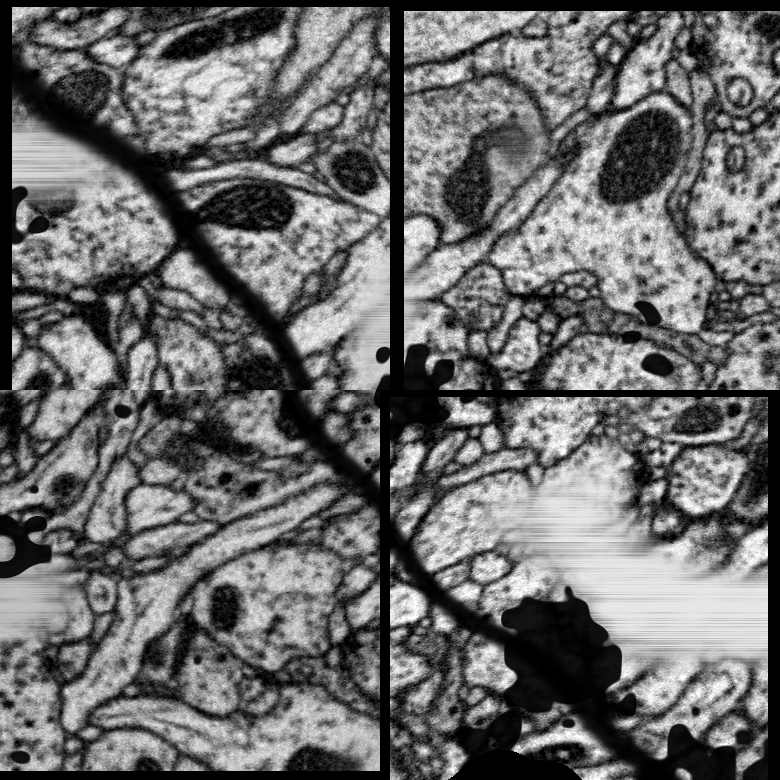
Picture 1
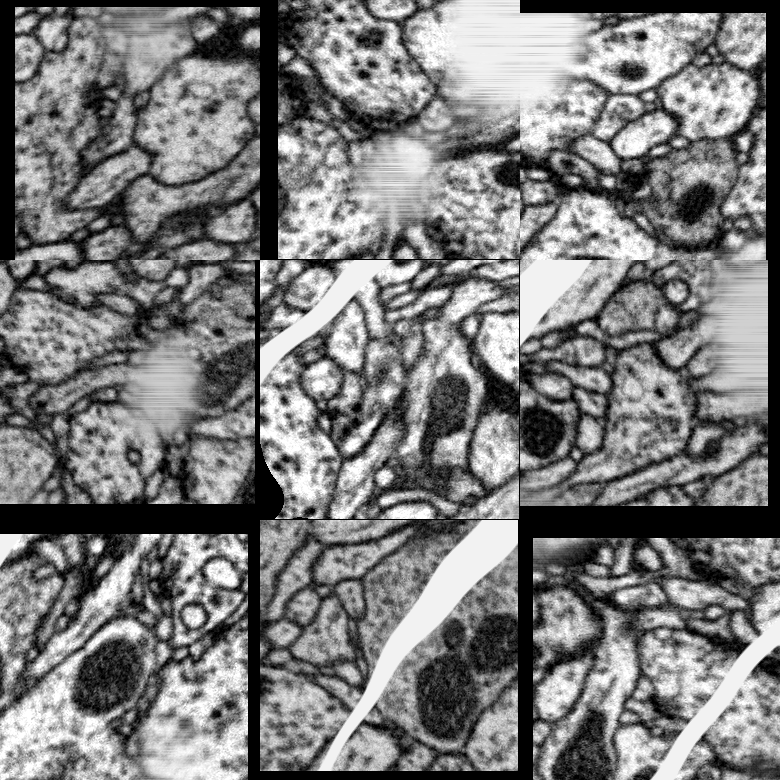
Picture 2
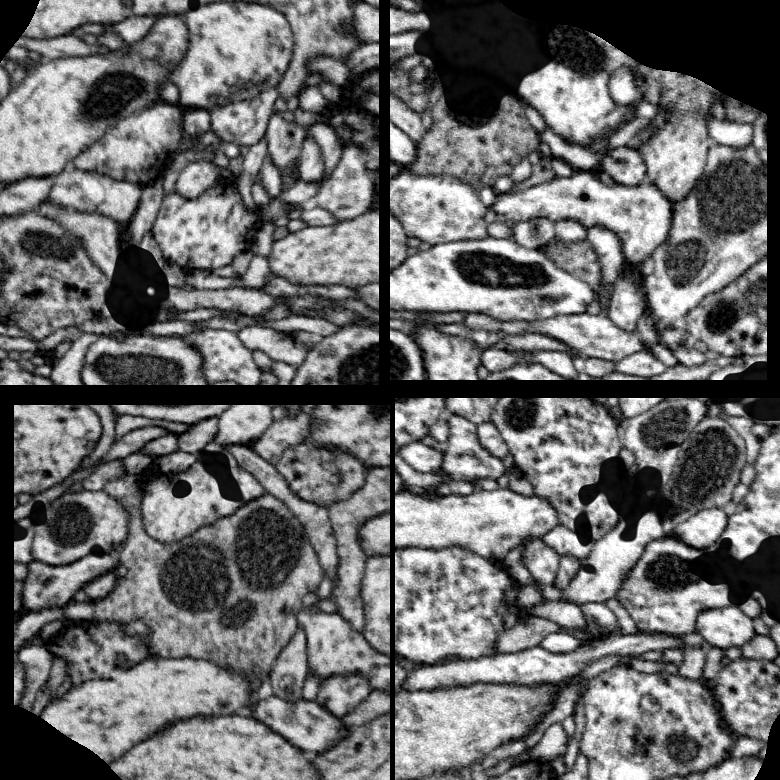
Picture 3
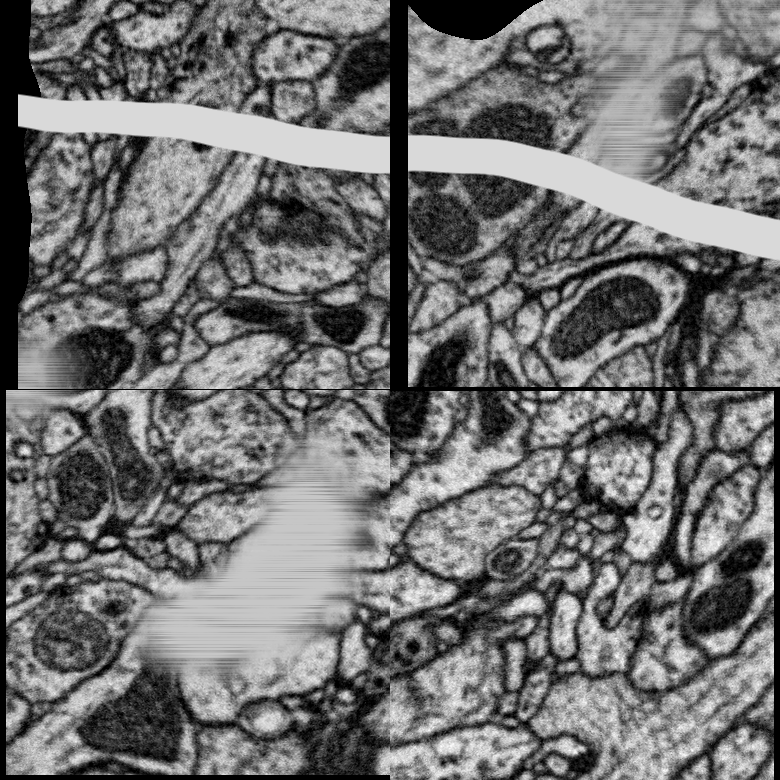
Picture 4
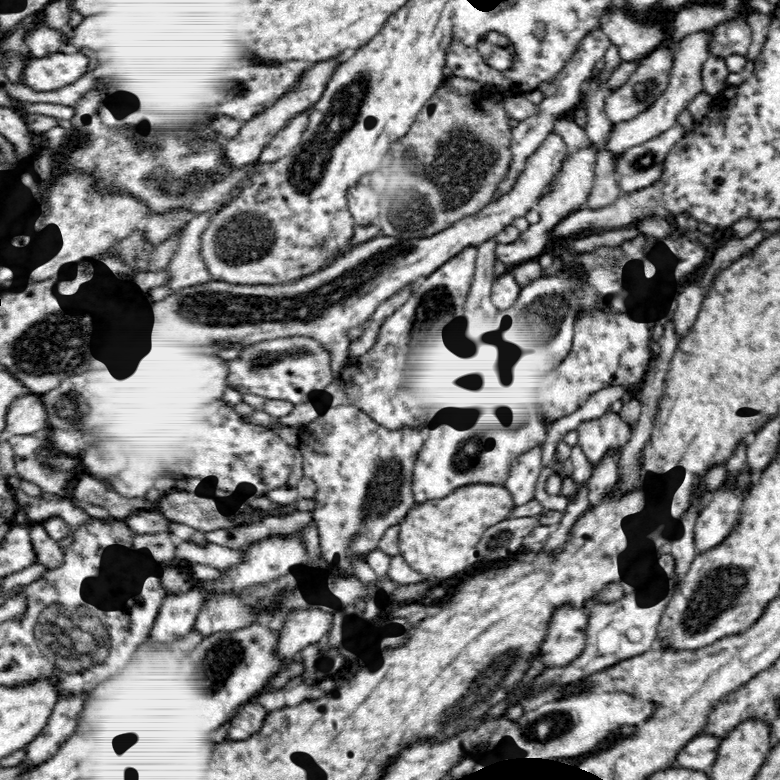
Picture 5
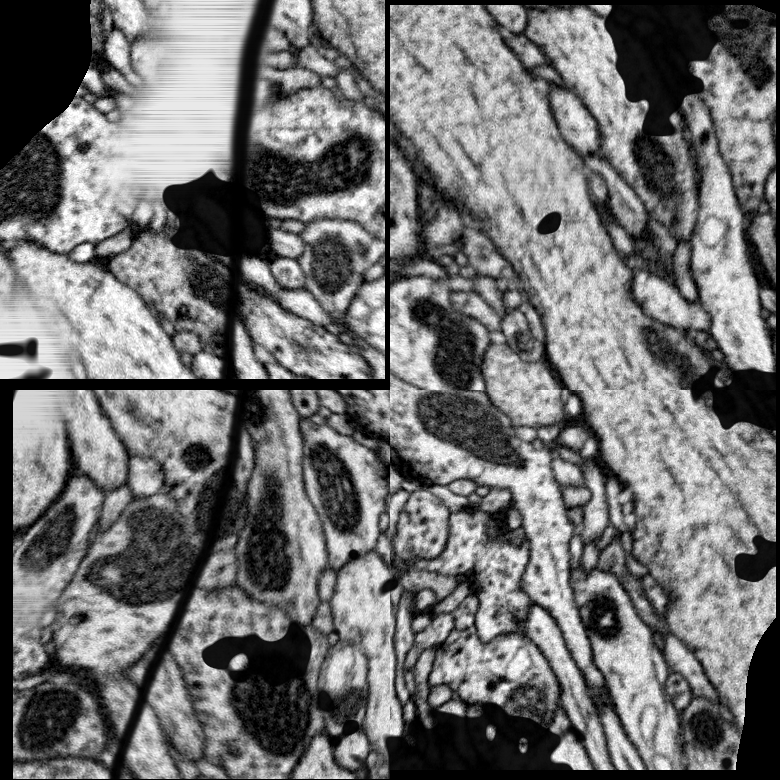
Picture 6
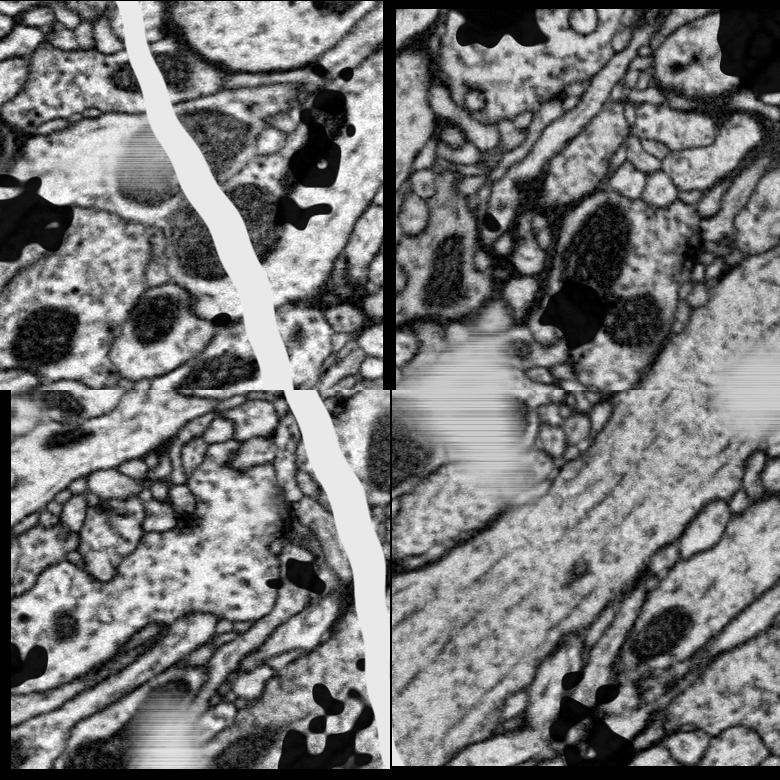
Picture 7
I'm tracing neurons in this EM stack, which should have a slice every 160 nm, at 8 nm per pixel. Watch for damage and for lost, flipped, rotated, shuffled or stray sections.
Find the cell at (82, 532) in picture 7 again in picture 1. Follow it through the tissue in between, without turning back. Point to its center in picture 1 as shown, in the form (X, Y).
(73, 659)

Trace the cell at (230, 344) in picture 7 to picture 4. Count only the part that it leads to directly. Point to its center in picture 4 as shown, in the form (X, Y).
(322, 372)

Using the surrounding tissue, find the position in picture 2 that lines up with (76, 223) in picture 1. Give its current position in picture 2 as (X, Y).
(298, 230)

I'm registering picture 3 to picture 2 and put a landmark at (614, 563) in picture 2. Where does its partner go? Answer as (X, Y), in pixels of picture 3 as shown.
(605, 622)

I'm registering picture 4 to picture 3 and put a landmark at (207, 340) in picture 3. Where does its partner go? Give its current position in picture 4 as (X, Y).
(579, 376)

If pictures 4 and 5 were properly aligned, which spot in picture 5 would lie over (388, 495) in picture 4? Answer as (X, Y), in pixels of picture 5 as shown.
(382, 505)

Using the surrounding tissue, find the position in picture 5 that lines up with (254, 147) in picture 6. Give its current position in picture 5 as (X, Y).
(592, 226)

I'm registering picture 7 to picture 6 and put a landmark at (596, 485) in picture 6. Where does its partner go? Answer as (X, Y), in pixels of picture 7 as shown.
(330, 616)

